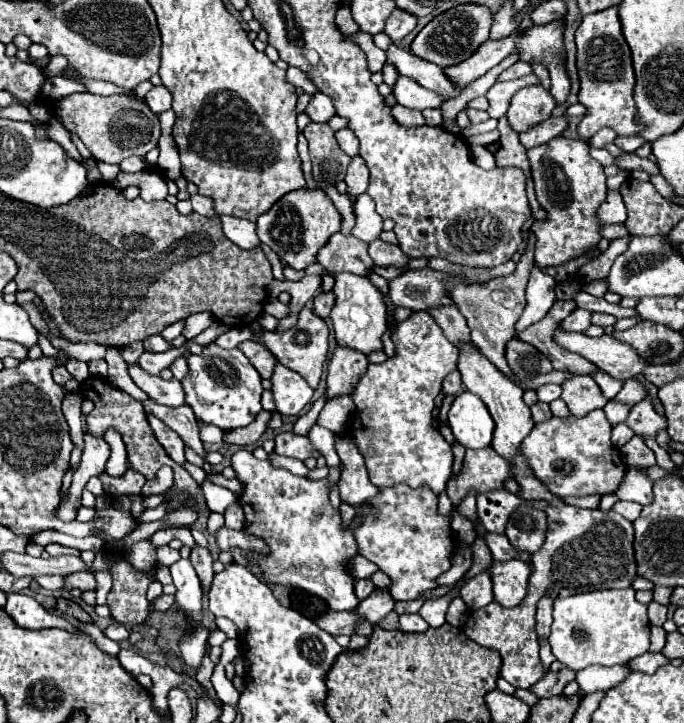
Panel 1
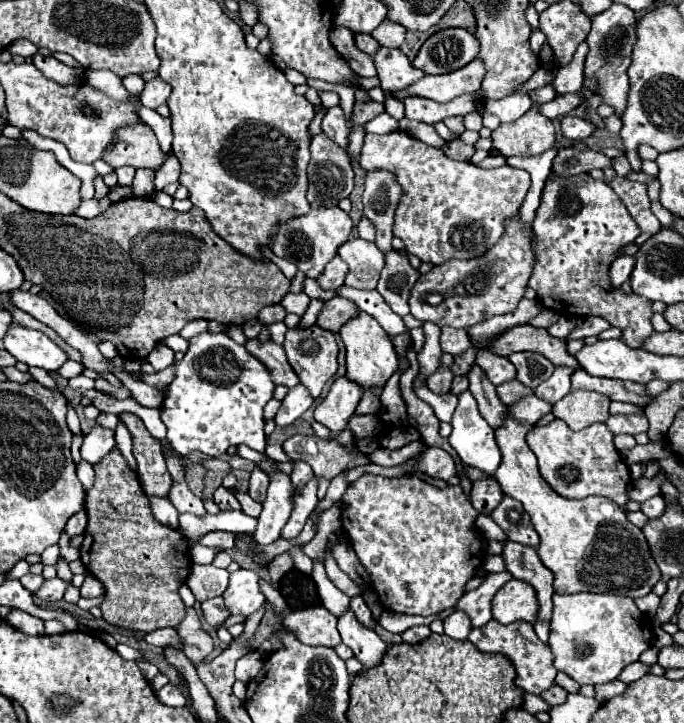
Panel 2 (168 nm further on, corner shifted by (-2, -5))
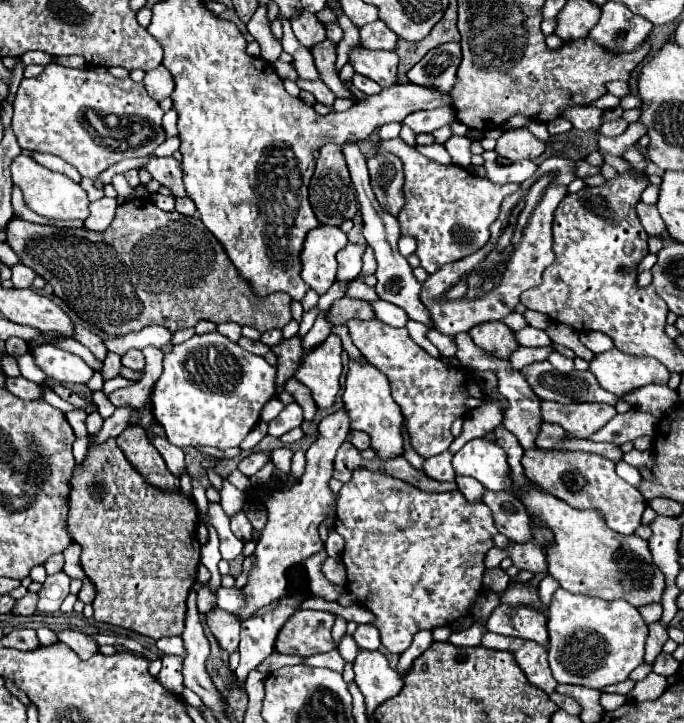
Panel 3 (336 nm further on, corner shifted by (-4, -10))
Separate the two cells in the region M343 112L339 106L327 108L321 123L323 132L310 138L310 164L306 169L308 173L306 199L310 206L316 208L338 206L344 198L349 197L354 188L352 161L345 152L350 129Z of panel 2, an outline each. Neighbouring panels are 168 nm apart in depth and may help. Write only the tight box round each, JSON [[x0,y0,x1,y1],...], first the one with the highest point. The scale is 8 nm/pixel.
[[321,106,350,148],[306,133,353,208]]

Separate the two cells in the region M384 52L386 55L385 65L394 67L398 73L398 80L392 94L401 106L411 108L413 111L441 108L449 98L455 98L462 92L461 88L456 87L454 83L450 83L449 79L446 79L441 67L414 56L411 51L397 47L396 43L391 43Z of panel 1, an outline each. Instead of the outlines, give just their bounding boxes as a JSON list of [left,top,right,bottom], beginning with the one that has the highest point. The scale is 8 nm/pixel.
[[384,43,462,99],[392,77,449,111]]

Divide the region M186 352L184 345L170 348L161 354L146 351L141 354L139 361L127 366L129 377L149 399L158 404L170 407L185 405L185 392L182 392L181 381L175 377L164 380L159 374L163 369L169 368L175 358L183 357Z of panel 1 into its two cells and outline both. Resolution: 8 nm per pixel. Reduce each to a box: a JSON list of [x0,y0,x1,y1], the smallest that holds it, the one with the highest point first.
[[138,346,187,375],[127,361,185,407]]

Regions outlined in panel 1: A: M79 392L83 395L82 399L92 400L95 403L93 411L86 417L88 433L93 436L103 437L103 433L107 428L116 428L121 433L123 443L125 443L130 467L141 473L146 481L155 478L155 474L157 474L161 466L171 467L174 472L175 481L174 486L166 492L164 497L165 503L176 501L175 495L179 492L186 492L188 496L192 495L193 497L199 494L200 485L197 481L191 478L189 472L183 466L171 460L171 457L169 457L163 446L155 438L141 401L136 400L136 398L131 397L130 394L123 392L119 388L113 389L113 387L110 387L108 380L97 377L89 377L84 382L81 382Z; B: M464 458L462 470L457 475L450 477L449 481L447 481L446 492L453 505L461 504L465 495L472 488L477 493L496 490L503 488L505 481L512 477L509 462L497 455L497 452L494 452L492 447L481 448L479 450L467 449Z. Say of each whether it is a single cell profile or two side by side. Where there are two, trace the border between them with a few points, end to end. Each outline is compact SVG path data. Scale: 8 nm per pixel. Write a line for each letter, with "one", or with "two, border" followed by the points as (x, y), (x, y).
A: one
B: one

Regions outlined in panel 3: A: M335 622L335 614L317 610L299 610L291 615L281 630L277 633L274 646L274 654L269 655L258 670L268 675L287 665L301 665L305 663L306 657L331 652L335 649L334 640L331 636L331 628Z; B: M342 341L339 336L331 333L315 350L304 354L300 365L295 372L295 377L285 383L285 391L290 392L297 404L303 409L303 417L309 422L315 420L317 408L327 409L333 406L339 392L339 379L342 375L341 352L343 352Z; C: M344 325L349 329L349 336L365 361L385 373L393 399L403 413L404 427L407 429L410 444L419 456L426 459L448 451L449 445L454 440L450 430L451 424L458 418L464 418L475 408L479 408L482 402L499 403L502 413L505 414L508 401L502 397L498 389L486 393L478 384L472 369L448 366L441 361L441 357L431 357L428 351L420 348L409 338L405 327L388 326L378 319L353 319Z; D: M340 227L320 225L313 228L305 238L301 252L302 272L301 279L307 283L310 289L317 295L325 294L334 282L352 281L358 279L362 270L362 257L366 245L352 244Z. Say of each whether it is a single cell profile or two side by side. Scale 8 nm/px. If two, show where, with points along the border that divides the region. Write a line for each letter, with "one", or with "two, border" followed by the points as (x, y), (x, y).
A: two, border (274, 652), (298, 654), (305, 657)
B: two, border (294, 378), (296, 377), (309, 390), (314, 403), (318, 407)
C: one
D: two, border (348, 243), (335, 255), (337, 262), (336, 279)

